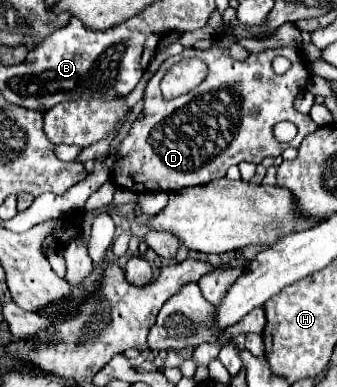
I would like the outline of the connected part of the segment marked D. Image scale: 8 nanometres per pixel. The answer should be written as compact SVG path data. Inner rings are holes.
M190 48L190 58L192 56L208 64L208 76L200 86L196 86L196 90L174 100L162 98L160 80L172 64L184 60L182 54L168 58L148 82L144 92L144 112L132 124L112 168L112 180L118 188L132 192L176 192L190 186L204 186L212 180L224 178L230 166L238 166L240 162L260 164L266 156L280 156L288 146L298 148L304 136L318 128L310 116L304 116L294 108L294 98L306 90L310 78L308 66L298 50L264 50L260 54L250 54L244 62L232 60L220 48ZM276 56L288 58L292 62L290 70L276 74L272 70L272 60ZM282 120L298 126L298 134L290 142L278 142L274 138L274 126Z

